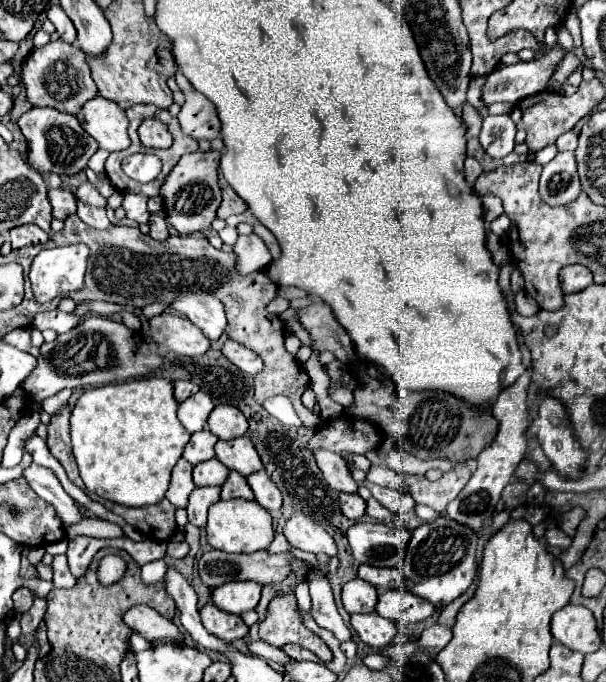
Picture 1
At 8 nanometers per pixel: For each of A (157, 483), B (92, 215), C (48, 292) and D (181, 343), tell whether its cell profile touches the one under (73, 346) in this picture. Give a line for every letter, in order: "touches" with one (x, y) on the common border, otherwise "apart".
A: touches (119, 382)
B: apart
C: apart
D: touches (155, 343)

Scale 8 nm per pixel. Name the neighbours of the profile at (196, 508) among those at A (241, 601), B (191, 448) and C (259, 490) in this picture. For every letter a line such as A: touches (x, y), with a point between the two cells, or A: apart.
A: apart
B: apart
C: apart

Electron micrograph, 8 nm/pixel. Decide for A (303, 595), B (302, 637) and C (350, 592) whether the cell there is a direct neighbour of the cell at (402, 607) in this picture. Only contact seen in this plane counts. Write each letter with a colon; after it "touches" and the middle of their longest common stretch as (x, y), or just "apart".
A: apart
B: apart
C: touches (376, 601)

